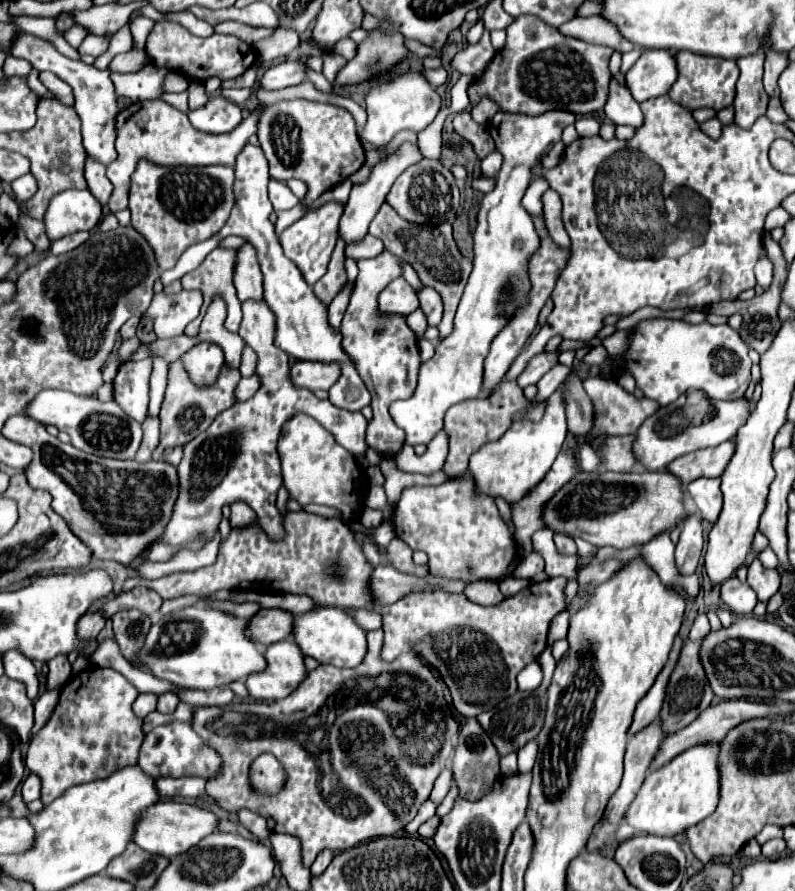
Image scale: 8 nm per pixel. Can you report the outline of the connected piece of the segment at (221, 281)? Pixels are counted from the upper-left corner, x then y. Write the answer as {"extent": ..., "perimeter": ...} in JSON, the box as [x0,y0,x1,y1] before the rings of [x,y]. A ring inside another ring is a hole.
{"extent":[180,249,242,337],"perimeter":[[[214,249],[214,251],[210,251],[210,253],[206,255],[206,259],[204,259],[194,271],[186,273],[186,275],[180,279],[180,283],[182,283],[184,289],[200,289],[202,295],[204,295],[202,311],[200,311],[200,315],[186,327],[186,335],[196,337],[196,335],[200,333],[202,317],[204,317],[208,305],[212,303],[212,299],[214,299],[216,295],[220,295],[220,297],[226,301],[226,305],[228,305],[228,319],[226,319],[224,327],[228,327],[228,331],[232,331],[232,333],[238,331],[238,327],[240,327],[242,321],[242,309],[241,303],[237,297],[236,287],[232,285],[232,273],[234,273],[234,249]]]}

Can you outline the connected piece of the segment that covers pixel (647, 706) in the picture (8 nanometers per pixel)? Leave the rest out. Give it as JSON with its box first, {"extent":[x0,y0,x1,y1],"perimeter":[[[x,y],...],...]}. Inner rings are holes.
{"extent":[628,639,682,735],"perimeter":[[[676,639],[674,647],[670,651],[670,659],[668,659],[666,667],[656,677],[656,683],[652,685],[652,689],[638,703],[638,707],[634,711],[634,721],[632,721],[630,729],[628,729],[628,735],[634,735],[636,731],[640,731],[640,727],[648,727],[648,723],[652,723],[652,719],[658,719],[658,713],[660,713],[660,707],[662,707],[662,699],[664,699],[664,689],[666,689],[666,683],[668,683],[668,677],[670,677],[674,665],[676,665],[676,659],[680,655],[680,647],[682,647],[682,639]]]}

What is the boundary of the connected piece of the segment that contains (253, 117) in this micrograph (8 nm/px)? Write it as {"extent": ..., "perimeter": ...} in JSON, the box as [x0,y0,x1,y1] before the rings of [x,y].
{"extent":[106,99,266,211],"perimeter":[[[154,99],[154,101],[136,101],[122,109],[116,117],[116,161],[108,167],[106,175],[114,185],[114,193],[110,197],[110,211],[122,211],[128,207],[128,185],[130,177],[138,165],[140,157],[150,159],[156,165],[228,165],[232,167],[238,153],[244,149],[248,139],[258,131],[258,119],[266,105],[258,105],[238,127],[228,133],[212,135],[194,129],[186,117],[186,113],[178,111],[176,107]]]}

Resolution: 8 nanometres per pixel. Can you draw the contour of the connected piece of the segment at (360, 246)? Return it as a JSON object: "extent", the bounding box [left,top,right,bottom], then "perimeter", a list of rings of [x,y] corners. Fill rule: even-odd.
{"extent":[346,235,384,259],"perimeter":[[[366,235],[360,243],[348,245],[346,247],[346,257],[354,257],[354,259],[362,259],[362,257],[376,257],[384,251],[384,243],[372,235]]]}

